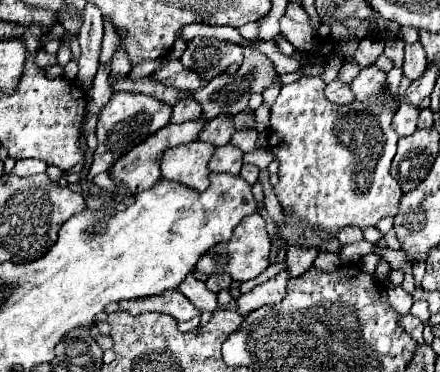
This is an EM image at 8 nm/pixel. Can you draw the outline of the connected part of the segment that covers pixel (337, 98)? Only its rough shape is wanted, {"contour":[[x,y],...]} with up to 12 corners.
{"contour":[[336,80],[326,84],[326,98],[332,104],[350,104],[350,86]]}

